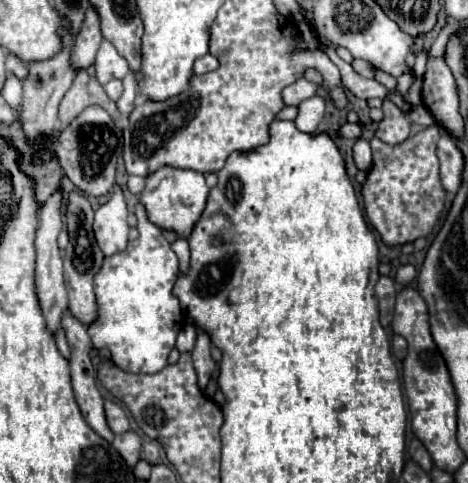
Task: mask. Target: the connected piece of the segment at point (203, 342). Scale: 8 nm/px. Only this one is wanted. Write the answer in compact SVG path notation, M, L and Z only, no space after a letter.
M199 332L197 334L197 342L195 342L195 348L191 352L191 358L193 358L193 364L195 364L195 372L197 372L197 378L199 378L199 388L203 390L211 378L211 372L215 368L215 362L209 354L209 348L211 348L211 340L209 340L209 334L205 332Z

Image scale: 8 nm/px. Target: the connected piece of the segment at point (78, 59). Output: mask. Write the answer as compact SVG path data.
M89 8L87 14L85 14L85 22L83 22L79 34L77 34L73 54L71 54L71 62L77 70L87 68L95 62L95 54L97 54L99 44L103 40L99 26L101 26L99 14L95 12L95 8Z

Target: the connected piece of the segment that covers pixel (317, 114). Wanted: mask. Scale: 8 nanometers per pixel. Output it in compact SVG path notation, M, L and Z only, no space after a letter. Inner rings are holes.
M313 96L309 100L303 100L299 104L299 116L295 118L295 124L301 132L315 132L317 124L321 122L323 114L325 114L325 106L327 100L321 96Z

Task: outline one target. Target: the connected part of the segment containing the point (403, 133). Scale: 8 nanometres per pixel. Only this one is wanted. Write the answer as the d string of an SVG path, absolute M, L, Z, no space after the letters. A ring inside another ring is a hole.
M383 100L383 114L385 116L379 122L377 138L391 146L407 140L411 132L411 118L405 112L401 112L391 100Z

